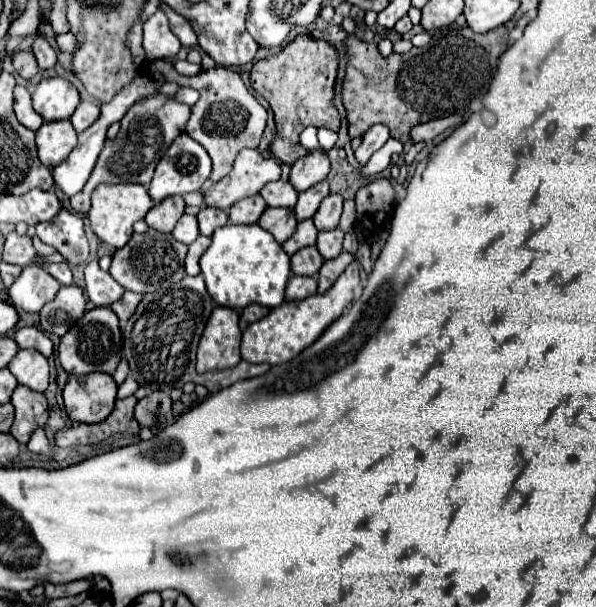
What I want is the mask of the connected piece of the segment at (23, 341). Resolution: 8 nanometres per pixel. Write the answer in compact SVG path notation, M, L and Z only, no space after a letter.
M22 327L16 331L16 343L20 349L36 349L44 357L52 357L52 341L36 327Z

